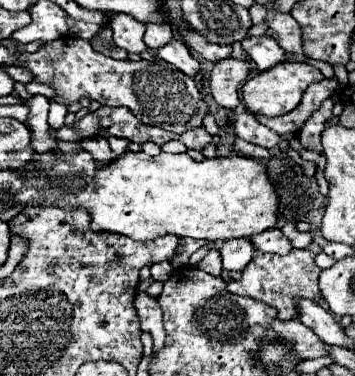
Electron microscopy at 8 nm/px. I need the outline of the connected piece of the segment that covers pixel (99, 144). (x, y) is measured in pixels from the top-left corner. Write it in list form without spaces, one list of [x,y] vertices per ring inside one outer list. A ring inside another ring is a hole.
[[[96,135],[96,137],[84,137],[84,139],[80,141],[80,147],[96,157],[96,165],[98,165],[98,163],[104,165],[104,161],[112,163],[114,159],[118,159],[118,155],[110,149],[108,141],[106,141],[102,135]]]

